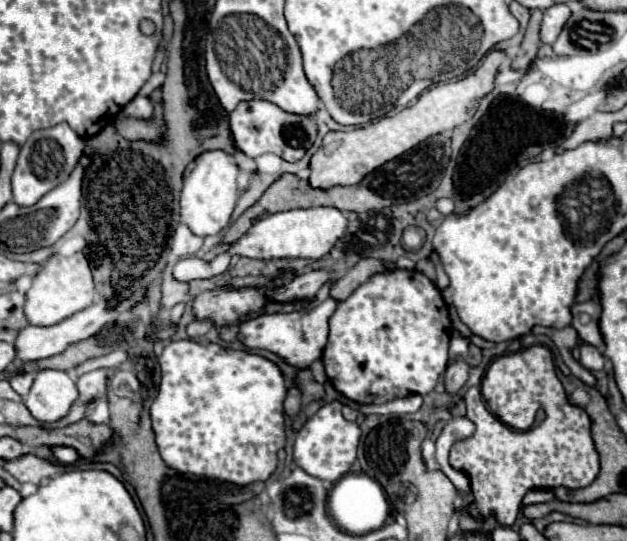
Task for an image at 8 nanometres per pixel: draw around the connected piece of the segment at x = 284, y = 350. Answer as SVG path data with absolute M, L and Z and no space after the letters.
M328 298L310 312L298 310L290 314L260 314L240 324L238 340L244 342L248 348L266 348L286 358L290 364L304 368L322 356L322 348L326 346L326 336L328 336L328 318L332 316L334 310L336 310L336 300Z

